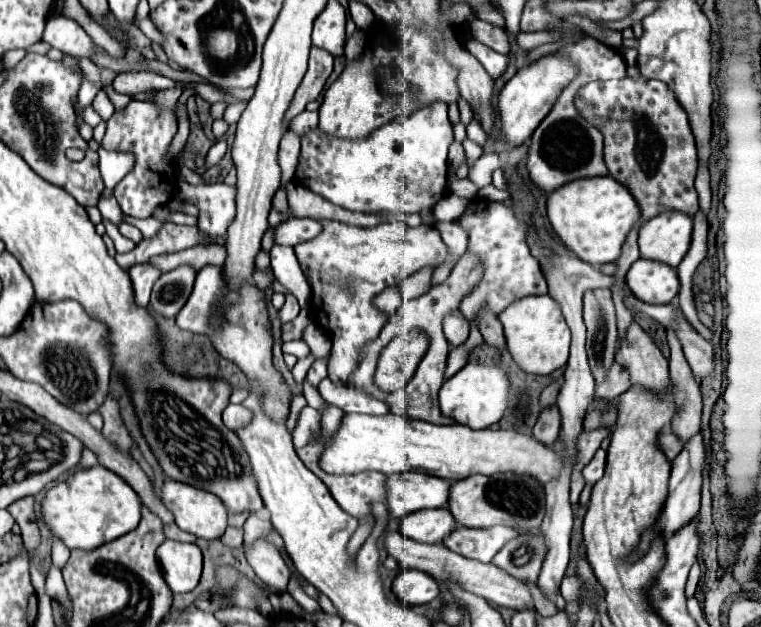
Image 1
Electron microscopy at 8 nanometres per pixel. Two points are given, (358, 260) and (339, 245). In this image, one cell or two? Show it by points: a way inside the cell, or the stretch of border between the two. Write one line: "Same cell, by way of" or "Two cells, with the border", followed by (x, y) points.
Same cell, by way of (351, 254)

